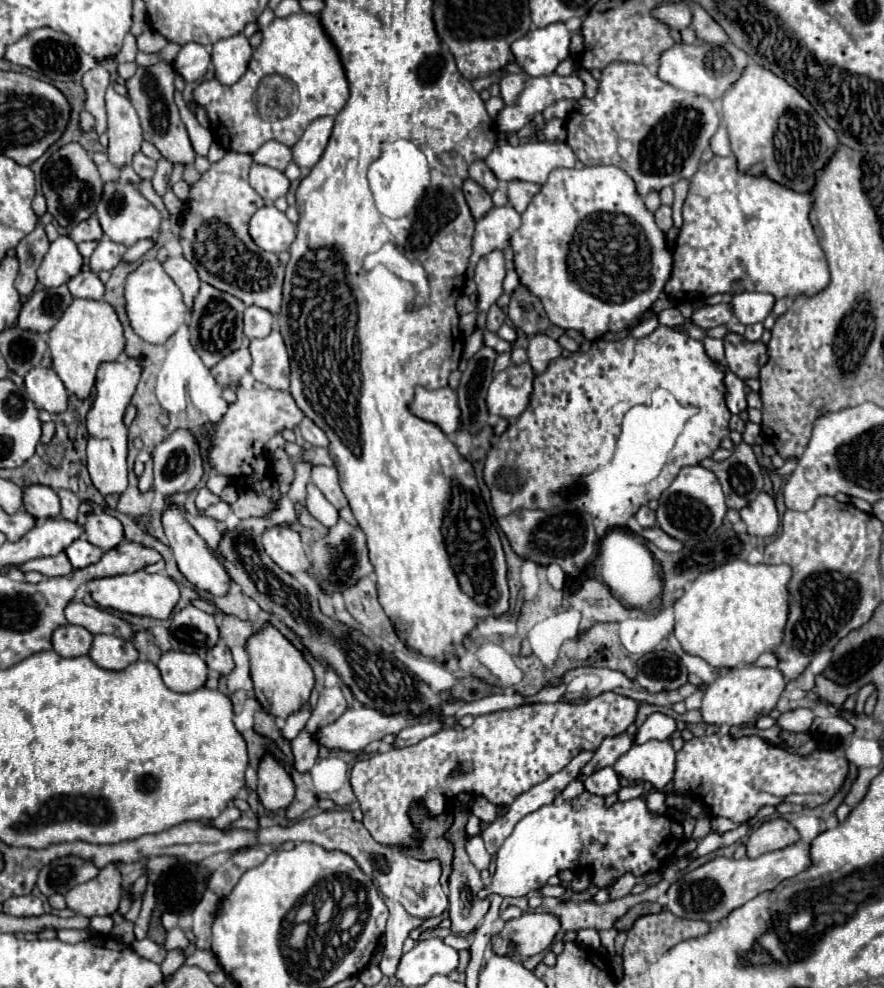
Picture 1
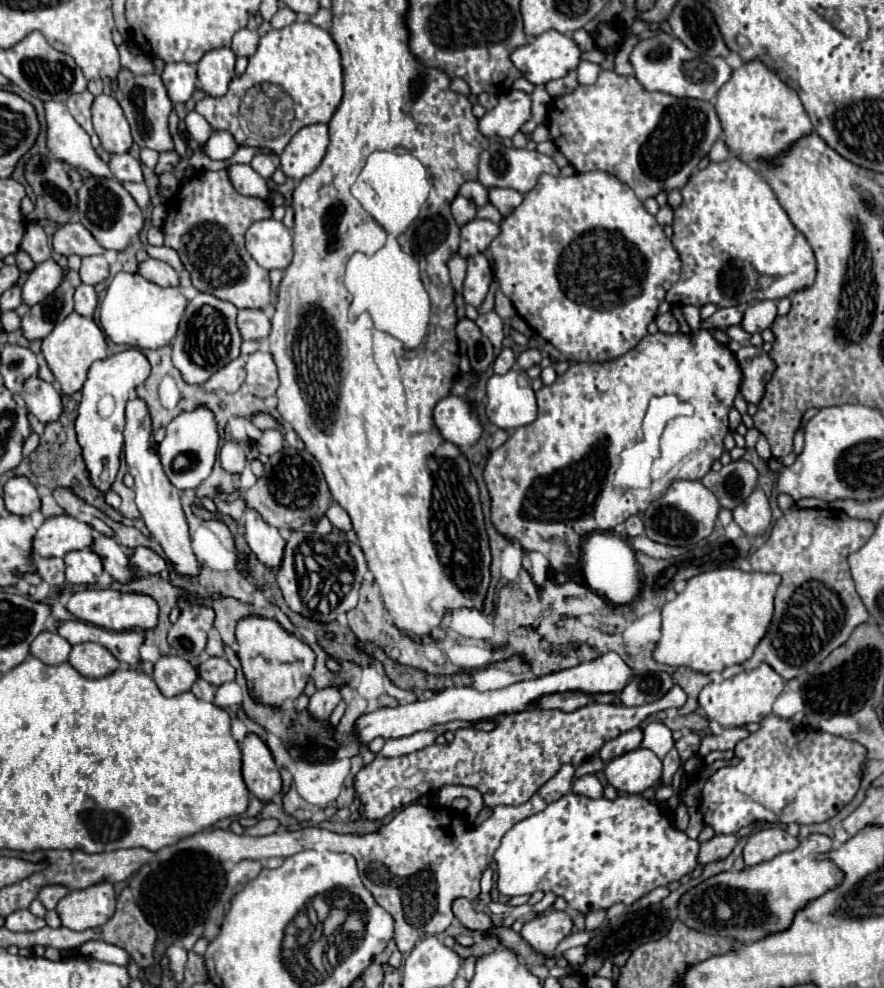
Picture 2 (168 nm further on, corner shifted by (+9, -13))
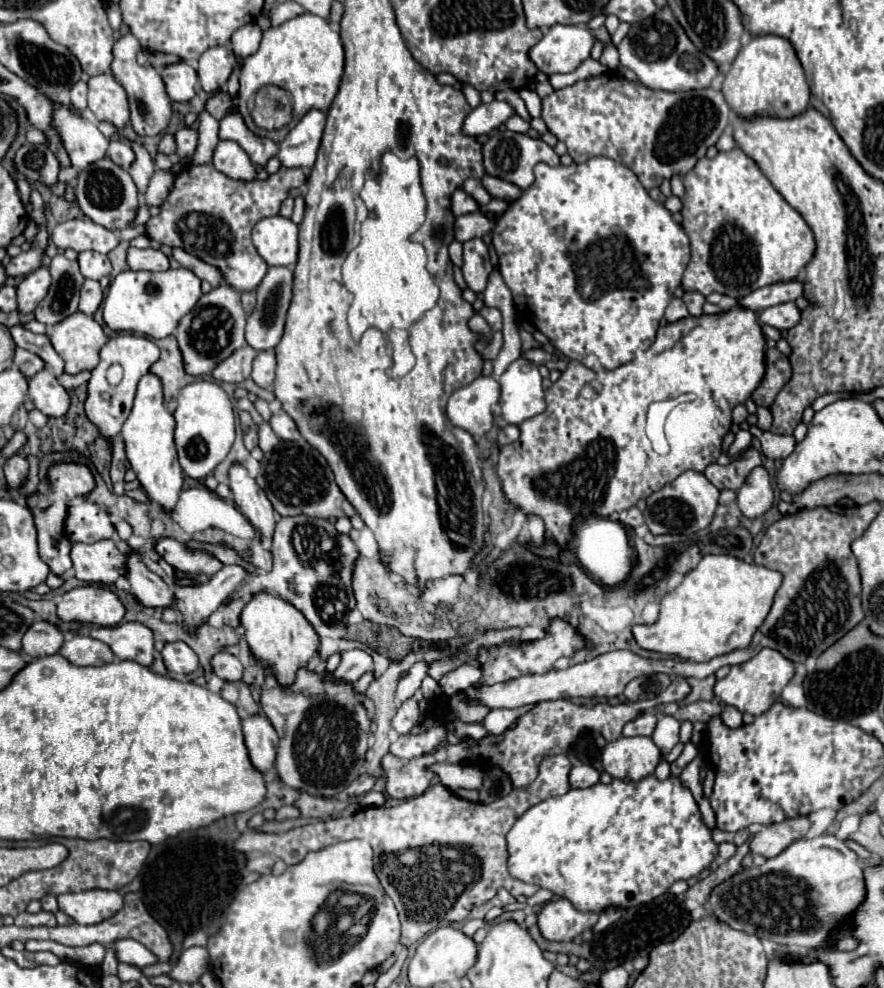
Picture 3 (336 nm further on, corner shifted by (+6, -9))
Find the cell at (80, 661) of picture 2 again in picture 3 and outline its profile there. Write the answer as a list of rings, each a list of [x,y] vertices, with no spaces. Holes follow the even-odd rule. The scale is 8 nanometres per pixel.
[[[75,635],[71,641],[67,641],[59,651],[67,661],[73,665],[93,665],[101,667],[115,659],[113,651],[103,643],[89,635]]]

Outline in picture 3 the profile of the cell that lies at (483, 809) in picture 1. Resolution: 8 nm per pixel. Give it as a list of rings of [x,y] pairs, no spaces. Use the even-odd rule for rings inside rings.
[[[437,763],[431,767],[441,783],[450,791],[455,792],[458,789],[481,789],[483,781],[483,771],[475,765],[449,765],[449,763]]]

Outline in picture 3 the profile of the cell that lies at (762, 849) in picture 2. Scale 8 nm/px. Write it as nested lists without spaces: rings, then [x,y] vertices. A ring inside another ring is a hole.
[[[795,817],[795,819],[785,819],[781,823],[767,825],[757,835],[753,835],[749,843],[751,853],[763,855],[763,857],[775,857],[793,841],[805,837],[809,827],[811,823],[807,817]]]

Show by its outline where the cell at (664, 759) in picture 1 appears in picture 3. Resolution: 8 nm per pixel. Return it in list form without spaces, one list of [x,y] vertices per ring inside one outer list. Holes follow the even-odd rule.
[[[619,737],[601,751],[603,769],[613,779],[641,781],[653,775],[661,761],[661,751],[651,737]]]

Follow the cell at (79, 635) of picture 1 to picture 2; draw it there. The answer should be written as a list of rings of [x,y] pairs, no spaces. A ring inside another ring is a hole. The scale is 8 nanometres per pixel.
[[[42,631],[30,643],[30,655],[44,661],[46,665],[60,665],[68,661],[70,649],[72,645],[64,637],[60,637],[58,633],[50,633],[50,631]]]

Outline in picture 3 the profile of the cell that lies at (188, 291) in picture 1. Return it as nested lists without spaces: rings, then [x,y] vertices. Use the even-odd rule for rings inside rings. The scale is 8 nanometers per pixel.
[[[131,247],[127,253],[127,263],[131,269],[143,269],[143,271],[167,271],[169,269],[169,257],[159,249],[135,249]]]

